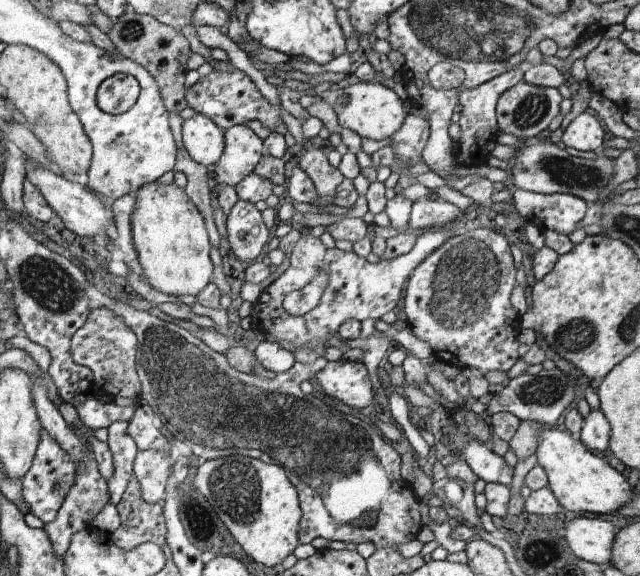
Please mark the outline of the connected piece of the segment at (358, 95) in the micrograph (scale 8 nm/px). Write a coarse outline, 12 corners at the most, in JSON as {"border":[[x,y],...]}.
{"border":[[342,85],[329,102],[342,128],[382,141],[405,108],[387,85]]}

